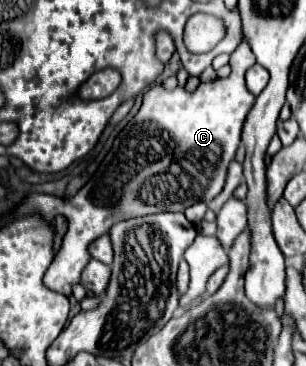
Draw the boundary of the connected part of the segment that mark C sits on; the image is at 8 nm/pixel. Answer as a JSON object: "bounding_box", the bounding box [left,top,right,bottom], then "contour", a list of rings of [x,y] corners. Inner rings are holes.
{"bounding_box":[20,36,254,296],"contour":[[[242,36],[242,42],[230,56],[230,66],[232,72],[228,78],[216,78],[212,82],[200,84],[194,94],[188,94],[184,88],[174,88],[174,90],[164,90],[160,84],[152,86],[142,100],[142,106],[138,114],[122,128],[122,132],[116,136],[110,152],[102,160],[100,168],[96,174],[78,190],[78,194],[70,200],[60,200],[50,194],[32,194],[28,200],[22,202],[20,210],[34,212],[56,212],[64,214],[68,218],[68,232],[62,238],[62,246],[58,254],[54,256],[54,264],[44,274],[44,284],[46,288],[60,292],[68,296],[72,292],[72,284],[80,282],[80,272],[88,264],[90,254],[88,254],[88,244],[100,238],[102,234],[108,234],[108,230],[120,222],[120,220],[130,220],[146,214],[156,214],[156,212],[184,212],[188,206],[196,202],[210,202],[216,198],[226,180],[228,164],[234,160],[234,154],[240,146],[240,132],[246,120],[246,114],[250,106],[254,104],[254,94],[248,92],[244,74],[246,70],[254,64],[254,54],[250,52],[250,46],[246,44],[246,38]],[[142,190],[148,190],[148,196],[142,196]]]}

